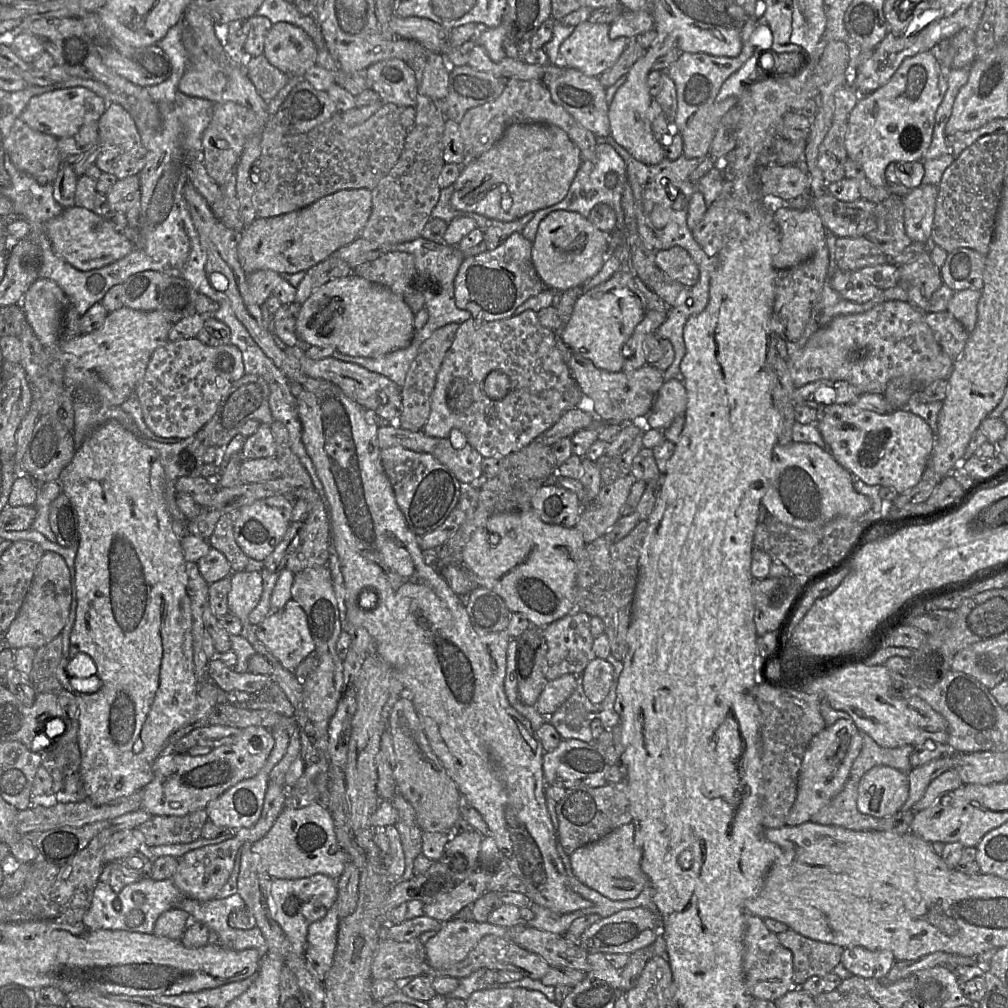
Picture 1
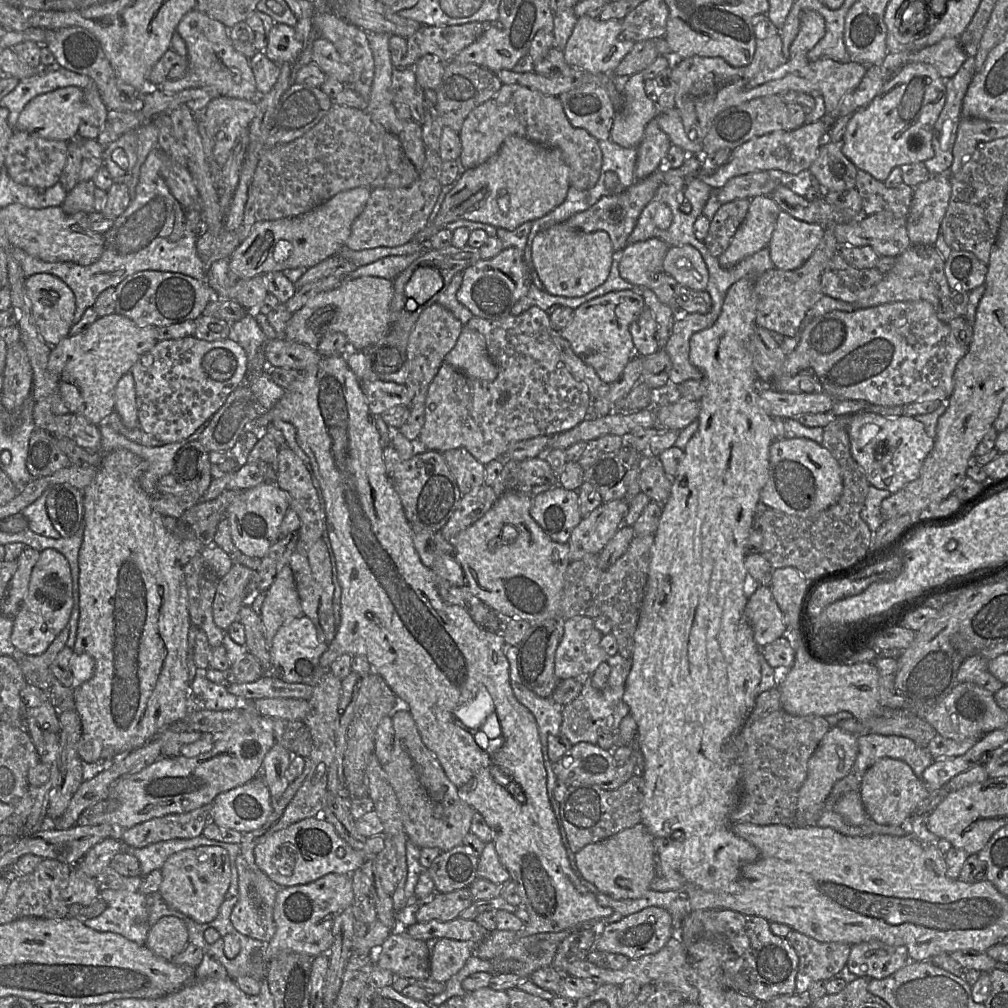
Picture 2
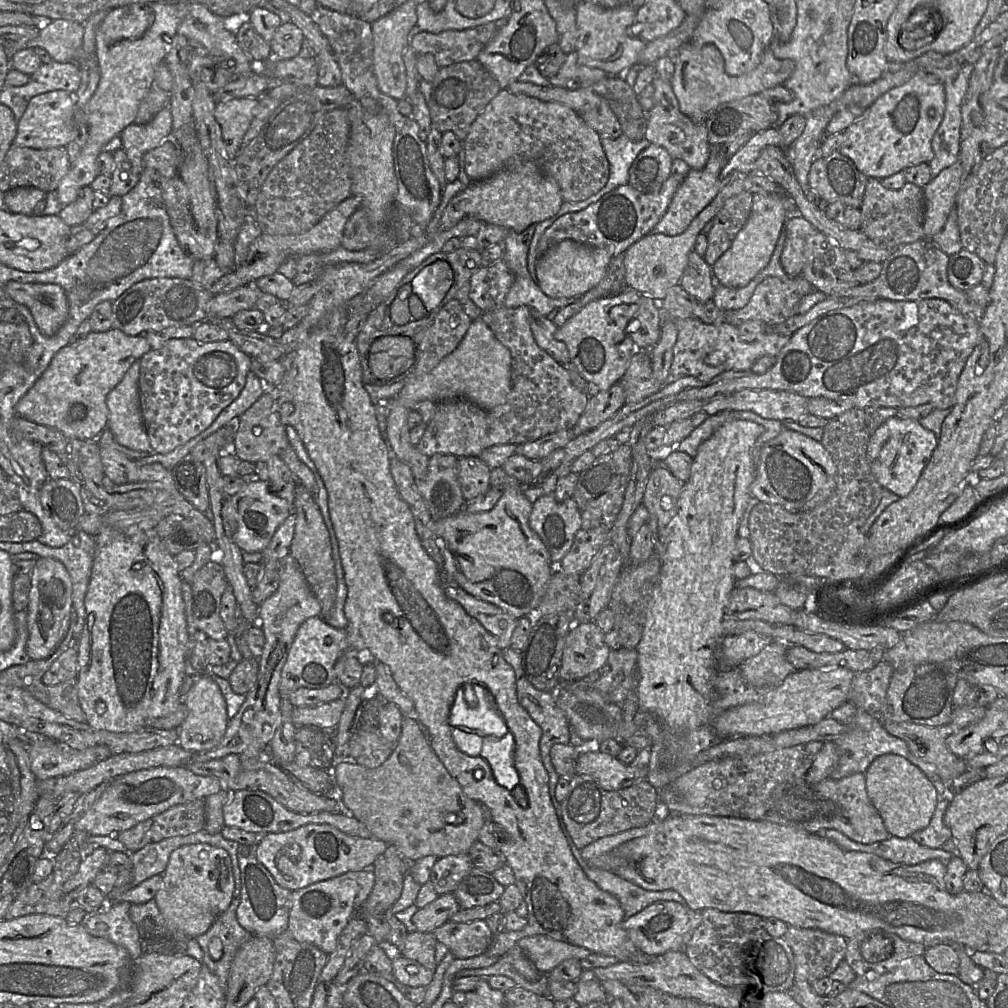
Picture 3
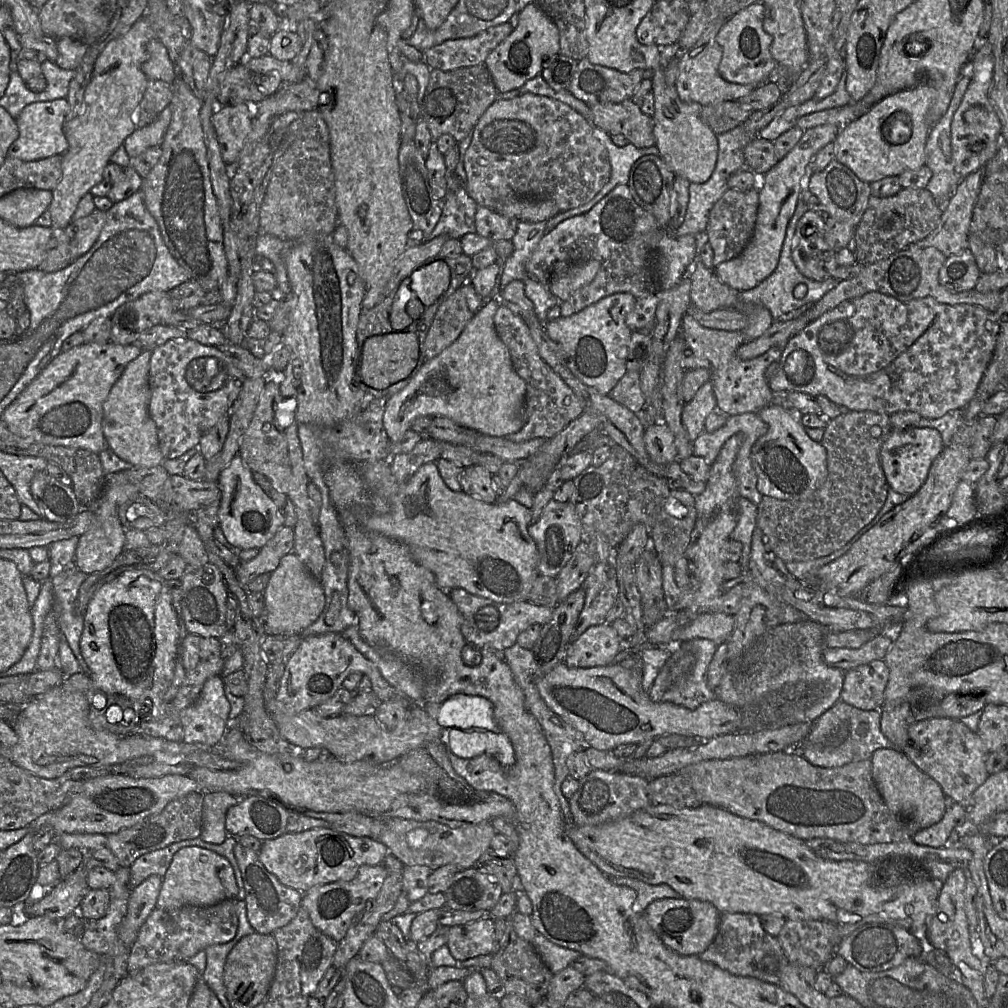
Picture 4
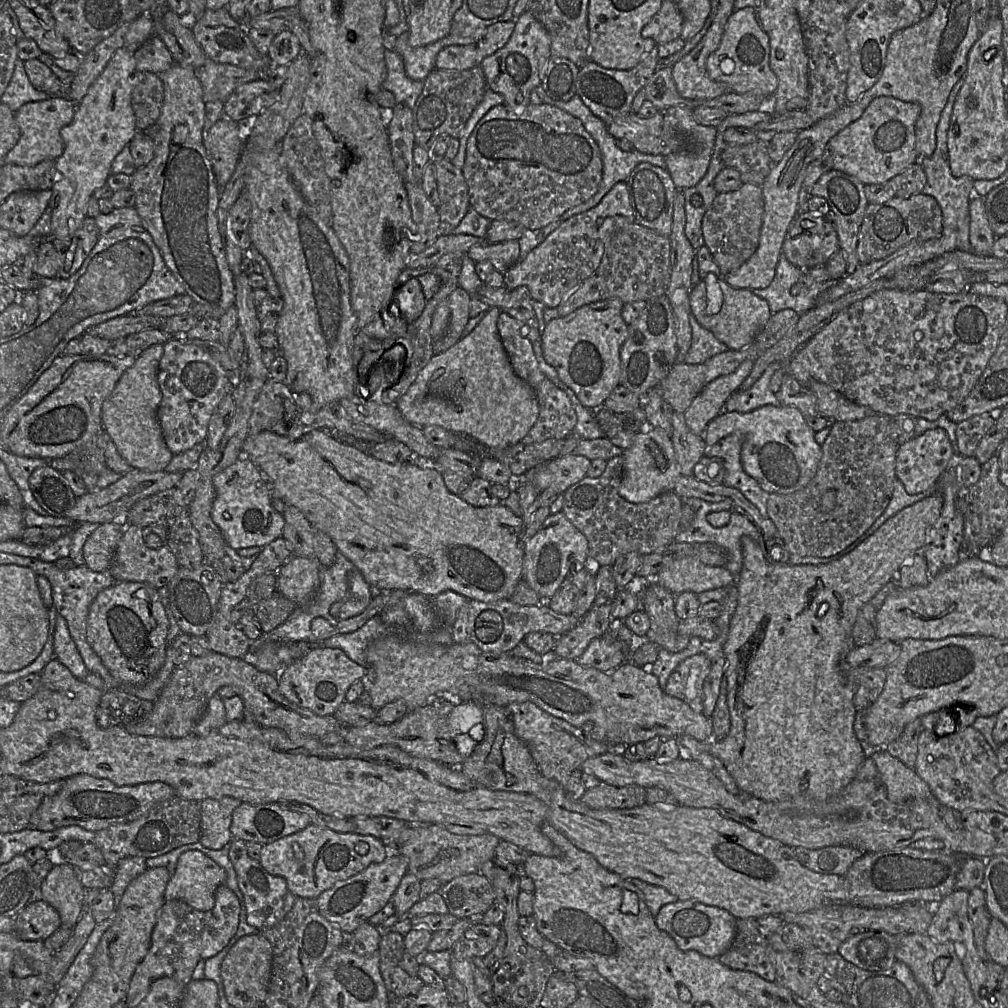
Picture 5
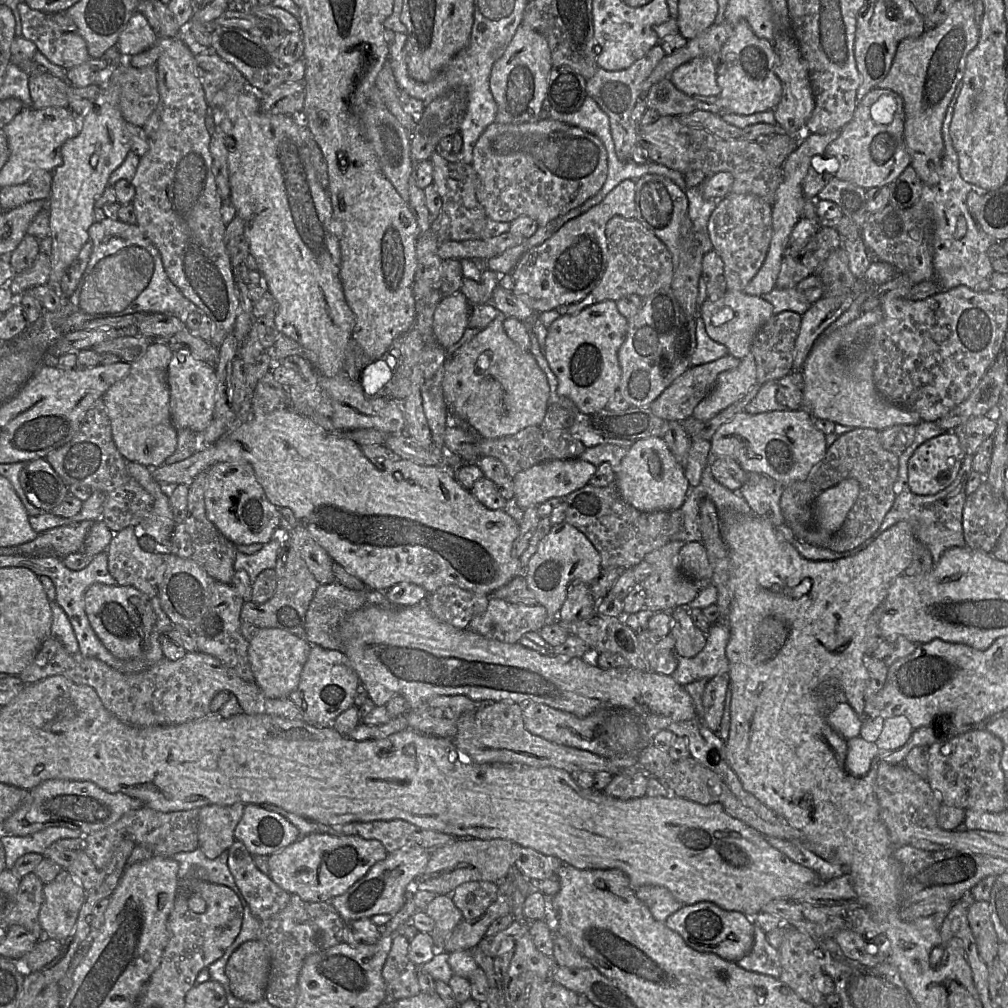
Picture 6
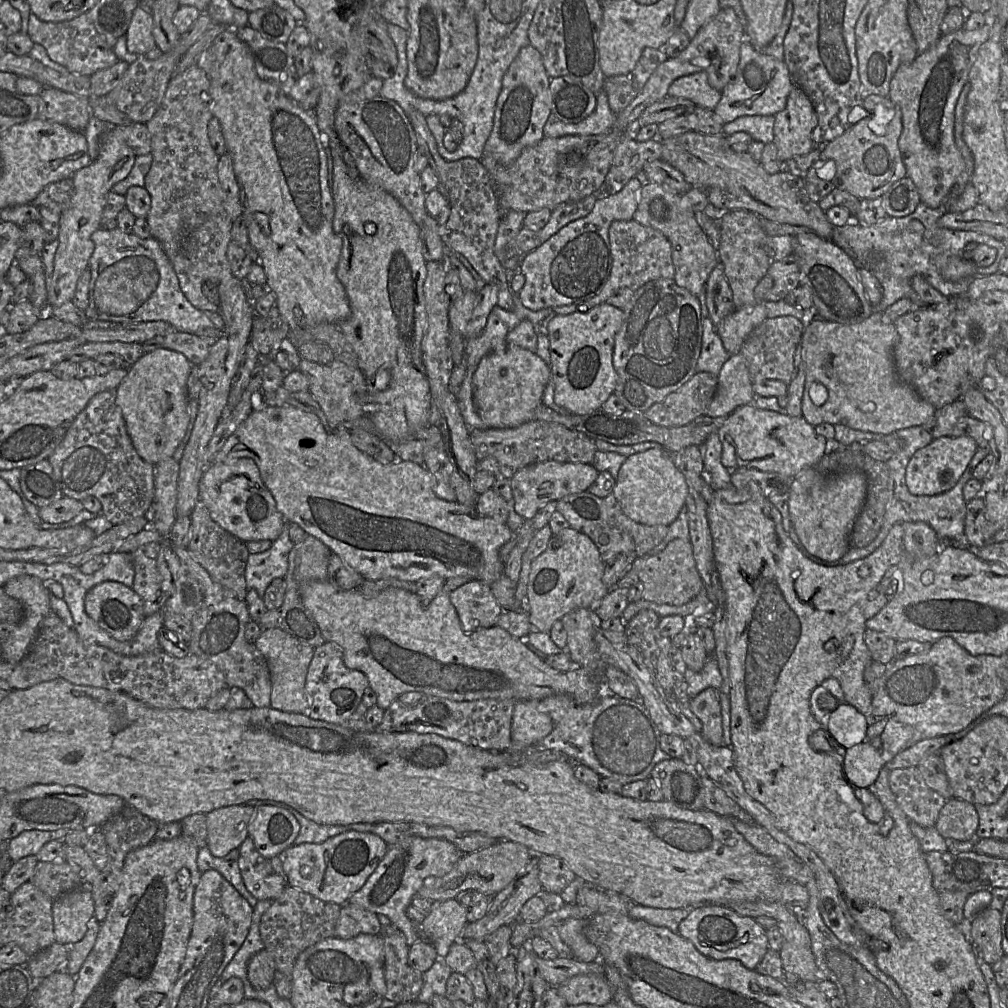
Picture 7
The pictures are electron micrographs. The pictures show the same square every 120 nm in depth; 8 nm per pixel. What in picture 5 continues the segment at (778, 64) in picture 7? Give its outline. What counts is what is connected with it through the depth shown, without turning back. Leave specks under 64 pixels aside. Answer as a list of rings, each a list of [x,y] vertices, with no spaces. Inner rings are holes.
[[[752,7],[732,13],[726,24],[719,48],[707,59],[711,79],[726,84],[738,94],[763,94],[770,99],[778,88],[778,78],[770,67],[770,42]]]

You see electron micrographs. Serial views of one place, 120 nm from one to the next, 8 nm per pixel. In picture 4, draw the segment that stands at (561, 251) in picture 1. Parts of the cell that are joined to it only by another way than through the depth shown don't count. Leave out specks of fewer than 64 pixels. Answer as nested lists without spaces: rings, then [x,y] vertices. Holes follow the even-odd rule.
[[[589,260],[583,264],[557,263],[549,291],[561,301],[567,300],[576,290],[588,285],[601,267],[601,261]]]

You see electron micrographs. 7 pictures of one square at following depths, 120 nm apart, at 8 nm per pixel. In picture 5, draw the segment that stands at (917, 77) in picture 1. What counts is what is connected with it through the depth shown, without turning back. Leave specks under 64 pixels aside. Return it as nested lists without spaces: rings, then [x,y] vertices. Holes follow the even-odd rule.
[[[891,96],[875,98],[862,116],[841,130],[827,144],[833,169],[857,178],[864,185],[882,184],[919,161],[915,124],[921,107]]]

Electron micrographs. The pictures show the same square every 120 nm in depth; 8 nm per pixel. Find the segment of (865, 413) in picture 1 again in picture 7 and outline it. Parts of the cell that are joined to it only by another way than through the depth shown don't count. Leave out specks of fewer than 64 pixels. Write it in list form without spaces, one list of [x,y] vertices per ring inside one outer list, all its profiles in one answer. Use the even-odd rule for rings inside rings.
[[[967,436],[934,439],[917,450],[907,464],[905,482],[909,492],[916,496],[931,496],[949,491],[958,482],[977,449],[976,441]]]

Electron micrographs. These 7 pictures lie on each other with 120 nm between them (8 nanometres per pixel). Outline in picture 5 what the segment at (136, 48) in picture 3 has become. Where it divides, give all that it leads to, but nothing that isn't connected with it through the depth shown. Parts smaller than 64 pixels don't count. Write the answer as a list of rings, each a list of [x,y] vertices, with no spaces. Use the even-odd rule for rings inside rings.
[[[125,47],[119,48],[77,105],[71,123],[60,130],[60,135],[64,142],[64,151],[55,160],[56,178],[51,189],[52,196],[48,205],[51,208],[51,238],[48,239],[70,239],[81,227],[84,219],[87,217],[87,204],[93,192],[106,184],[106,180],[110,175],[112,161],[134,138],[137,128],[131,97],[136,72],[134,52],[129,51]]]

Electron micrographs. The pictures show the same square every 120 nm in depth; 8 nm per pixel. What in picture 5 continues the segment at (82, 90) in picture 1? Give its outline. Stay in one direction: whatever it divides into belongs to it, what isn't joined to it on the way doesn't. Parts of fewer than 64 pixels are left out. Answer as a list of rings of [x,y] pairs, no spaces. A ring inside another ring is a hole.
[[[50,98],[23,105],[14,116],[20,137],[16,145],[6,155],[5,163],[18,166],[35,166],[42,161],[59,158],[64,151],[64,142],[60,130],[71,123],[76,106],[71,100],[62,98]]]

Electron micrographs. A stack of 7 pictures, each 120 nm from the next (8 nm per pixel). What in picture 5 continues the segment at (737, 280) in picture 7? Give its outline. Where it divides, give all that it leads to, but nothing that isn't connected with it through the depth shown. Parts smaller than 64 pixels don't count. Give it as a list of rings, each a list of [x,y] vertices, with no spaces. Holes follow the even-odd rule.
[[[743,184],[736,191],[718,194],[712,203],[703,218],[702,230],[706,247],[711,251],[722,277],[741,267],[757,250],[763,215],[762,187],[755,184]]]

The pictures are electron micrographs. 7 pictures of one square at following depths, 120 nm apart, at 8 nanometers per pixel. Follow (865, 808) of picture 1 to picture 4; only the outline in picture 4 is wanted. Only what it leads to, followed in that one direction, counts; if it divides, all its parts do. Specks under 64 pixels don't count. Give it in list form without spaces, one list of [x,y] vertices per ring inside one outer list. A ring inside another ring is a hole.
[[[878,749],[871,758],[872,778],[891,813],[901,818],[913,833],[939,822],[946,811],[946,796],[940,785],[919,770],[901,751]]]

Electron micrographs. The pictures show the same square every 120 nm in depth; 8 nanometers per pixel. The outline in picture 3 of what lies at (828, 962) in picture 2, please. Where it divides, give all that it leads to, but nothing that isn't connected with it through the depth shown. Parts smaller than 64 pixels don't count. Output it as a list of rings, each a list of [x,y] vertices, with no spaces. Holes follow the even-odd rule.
[[[789,926],[783,936],[795,960],[795,980],[812,983],[829,977],[845,960],[848,939],[819,929]]]

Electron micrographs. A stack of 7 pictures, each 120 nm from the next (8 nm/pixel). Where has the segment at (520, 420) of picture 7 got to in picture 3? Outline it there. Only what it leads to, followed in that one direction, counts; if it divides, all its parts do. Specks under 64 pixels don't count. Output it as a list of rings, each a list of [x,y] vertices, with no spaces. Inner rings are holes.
[[[481,317],[472,320],[458,346],[430,372],[413,375],[407,372],[405,385],[388,403],[386,437],[392,457],[404,462],[414,479],[426,476],[429,456],[423,455],[409,441],[407,415],[416,403],[428,400],[434,403],[463,398],[475,405],[492,409],[503,404],[511,389],[511,354],[494,336]]]

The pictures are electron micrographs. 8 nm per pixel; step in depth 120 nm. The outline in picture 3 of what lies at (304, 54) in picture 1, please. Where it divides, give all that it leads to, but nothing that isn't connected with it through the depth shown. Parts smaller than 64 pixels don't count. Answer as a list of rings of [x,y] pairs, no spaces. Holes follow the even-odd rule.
[[[293,23],[281,24],[269,42],[270,59],[290,60],[301,53],[303,34]]]

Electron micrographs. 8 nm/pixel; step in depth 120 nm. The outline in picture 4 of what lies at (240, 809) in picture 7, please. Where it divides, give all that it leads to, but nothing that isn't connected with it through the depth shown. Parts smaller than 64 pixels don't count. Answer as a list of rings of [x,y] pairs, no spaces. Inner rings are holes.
[[[226,792],[204,793],[200,834],[204,842],[222,844],[226,840],[226,813],[230,807],[239,803],[240,799]]]

